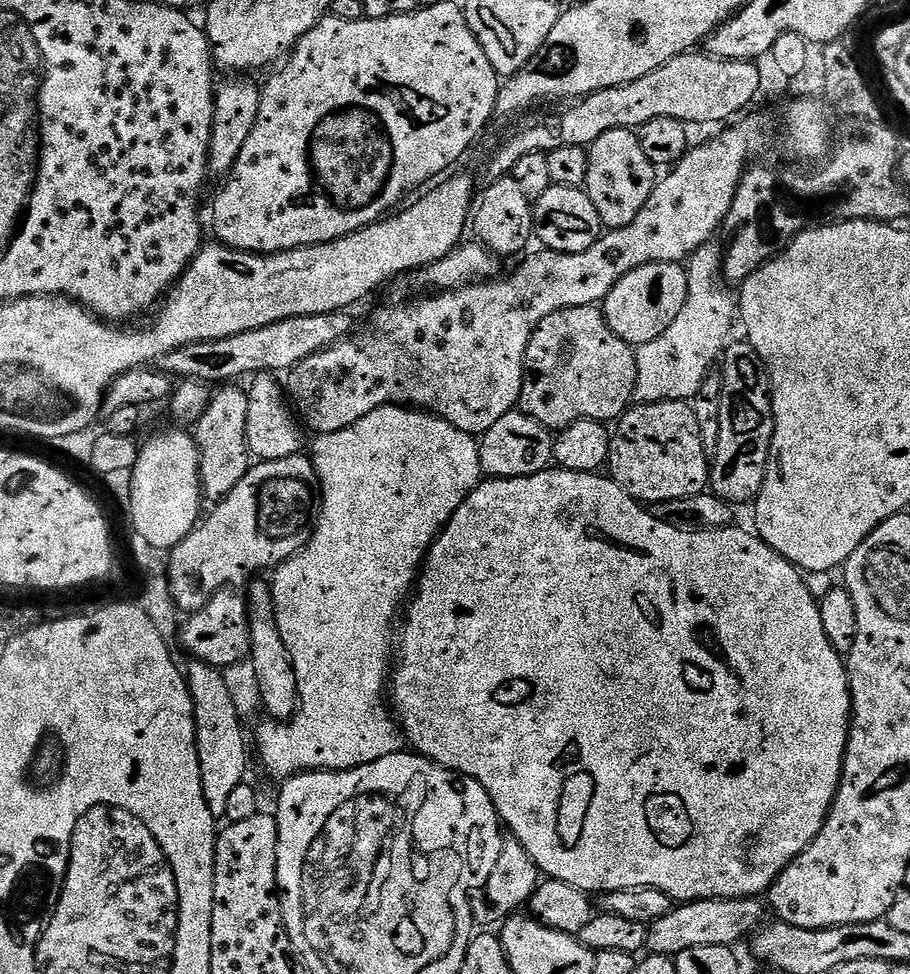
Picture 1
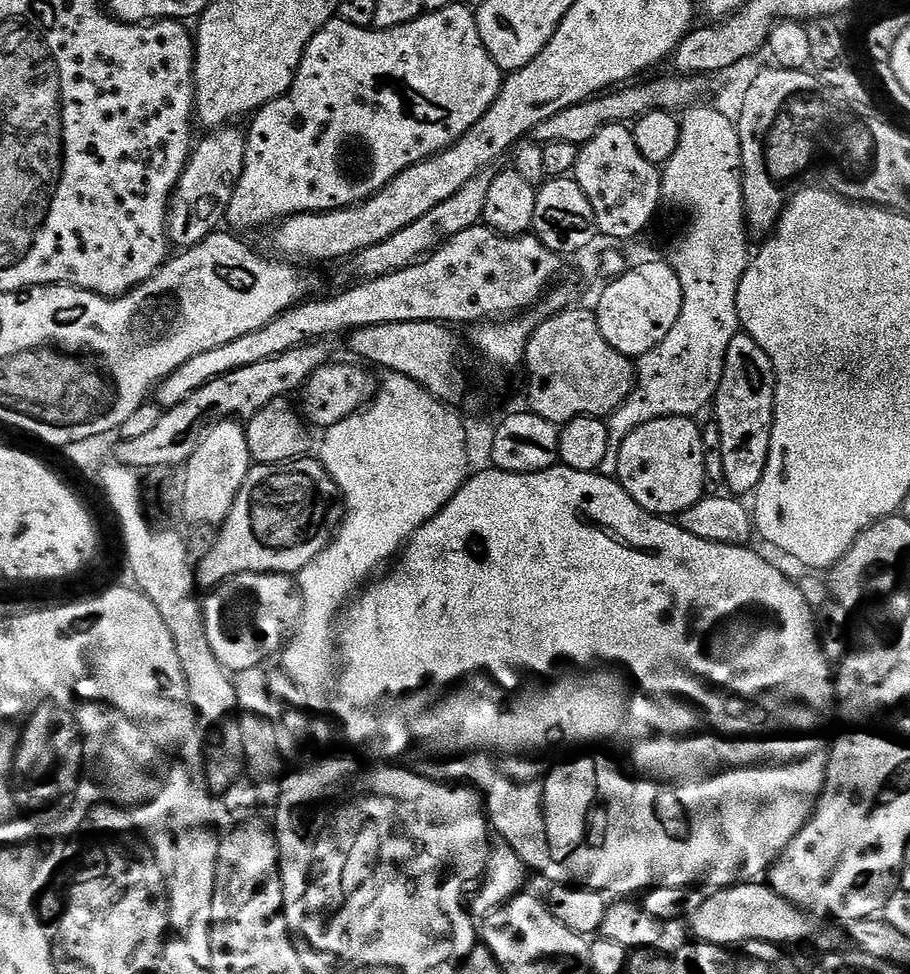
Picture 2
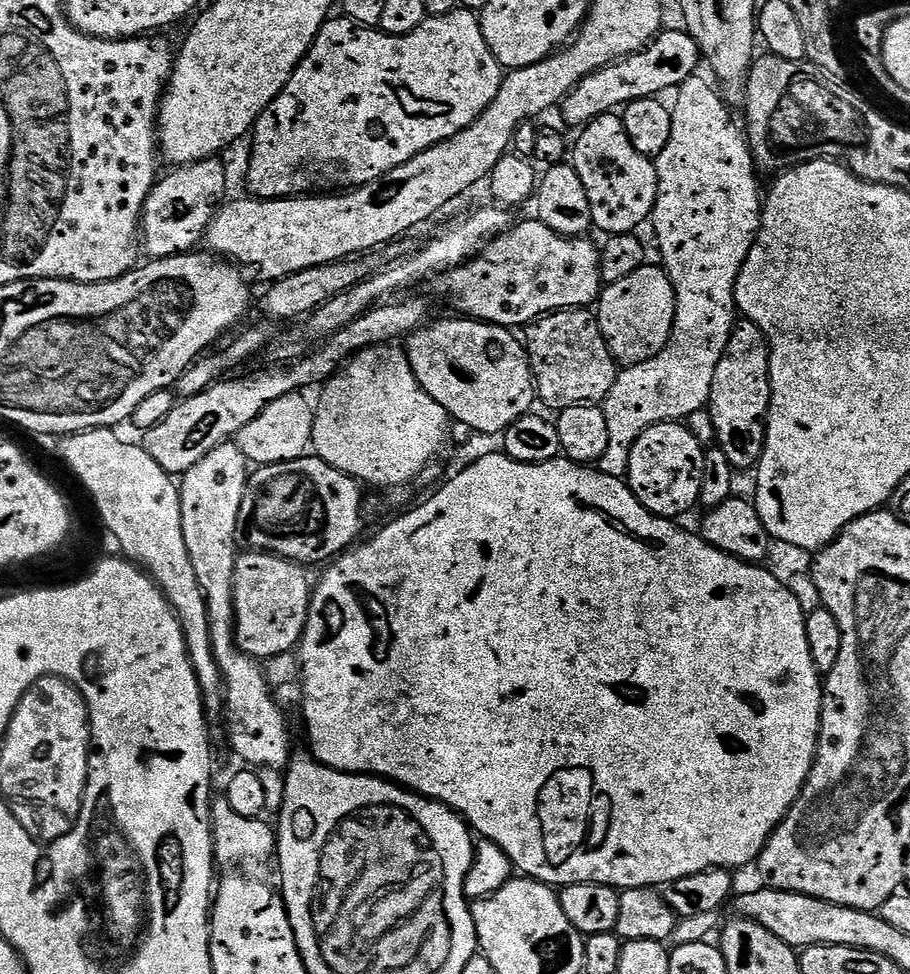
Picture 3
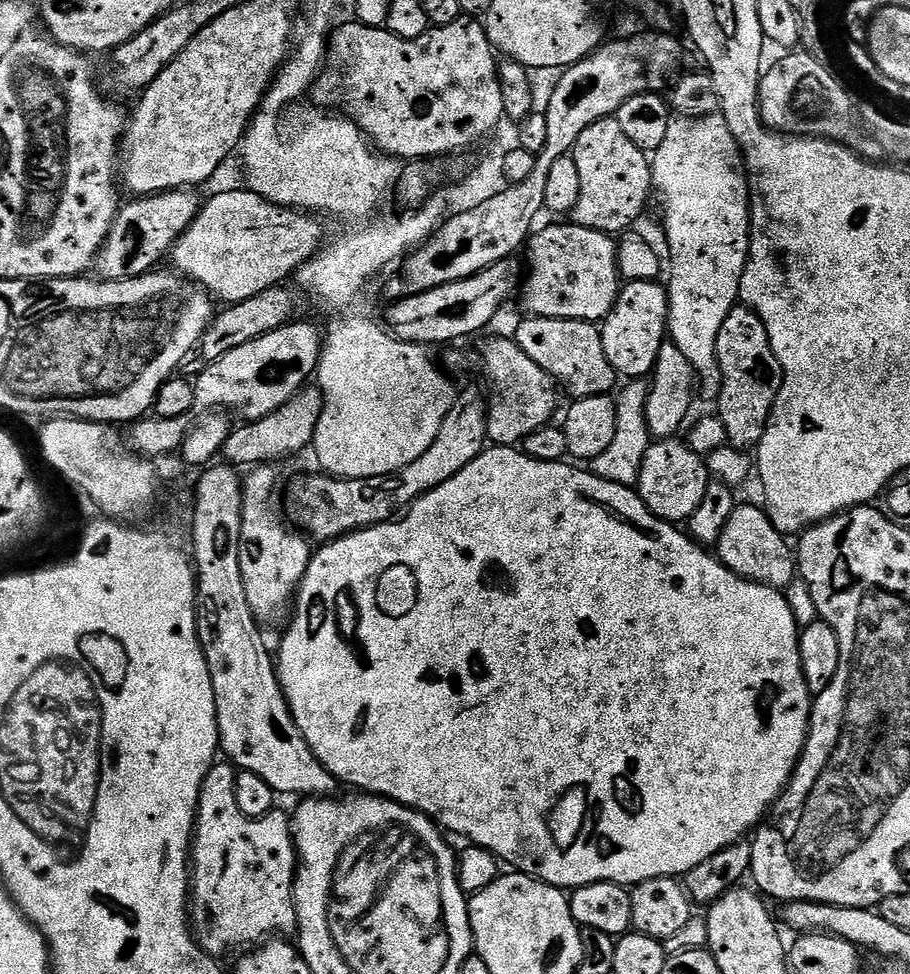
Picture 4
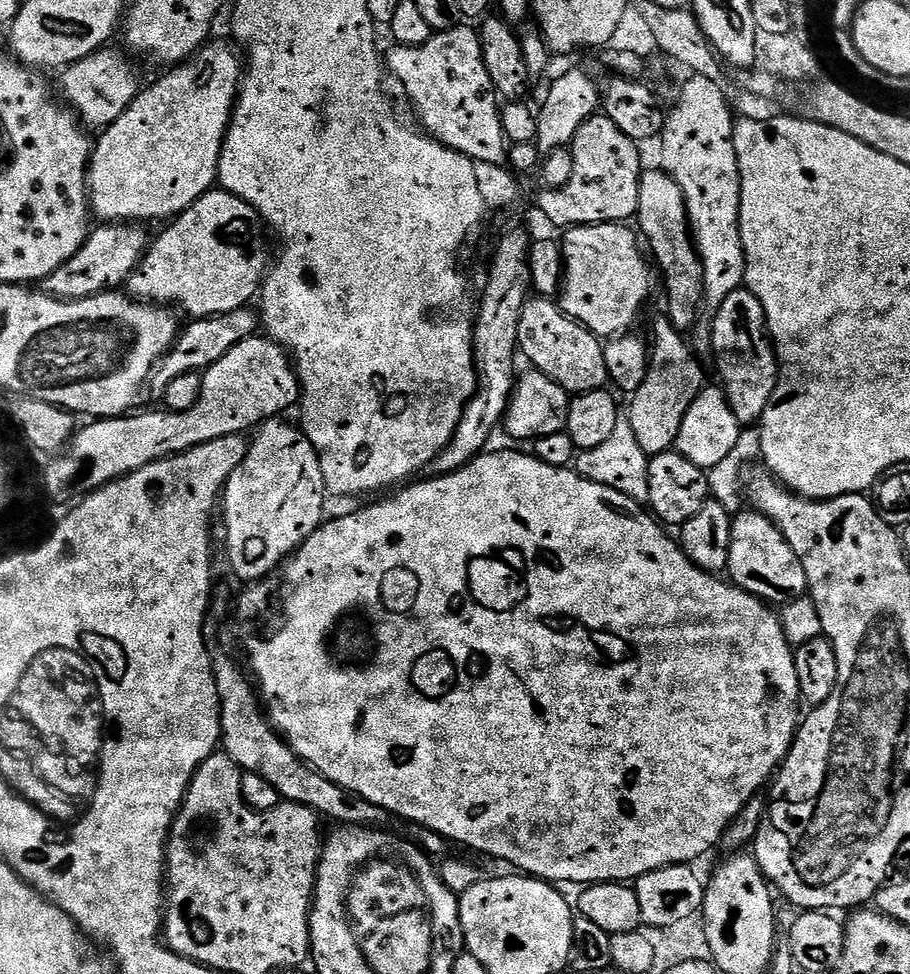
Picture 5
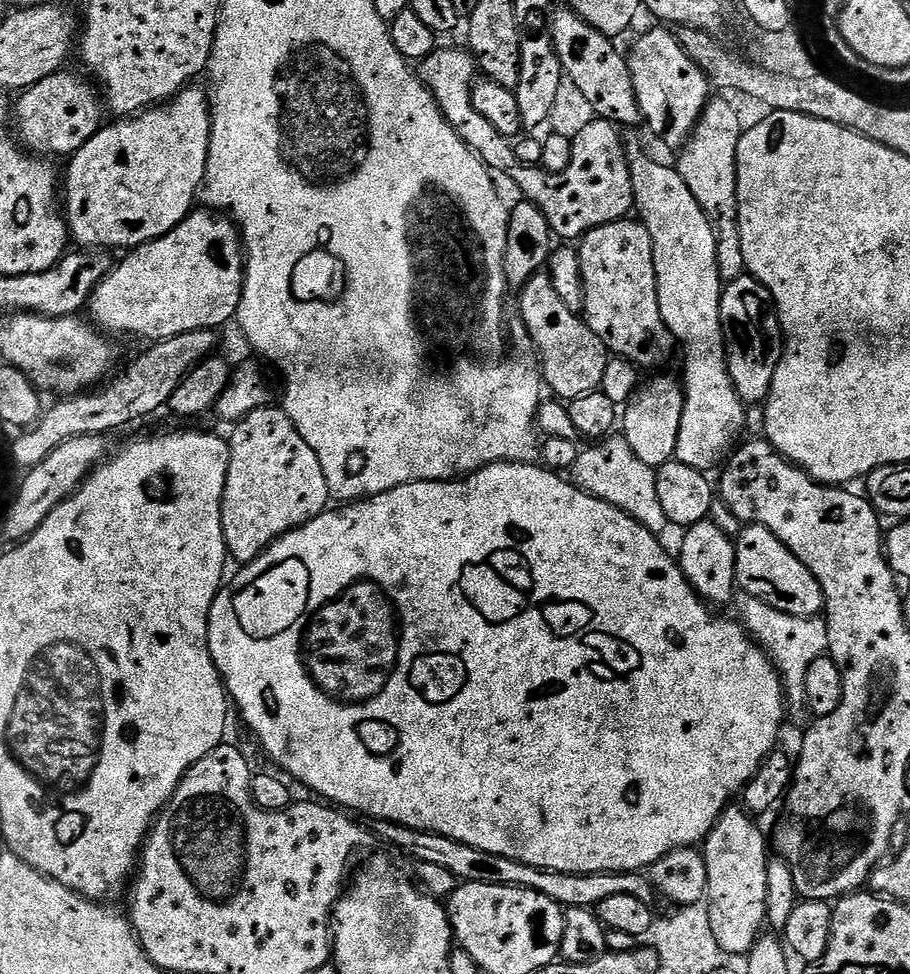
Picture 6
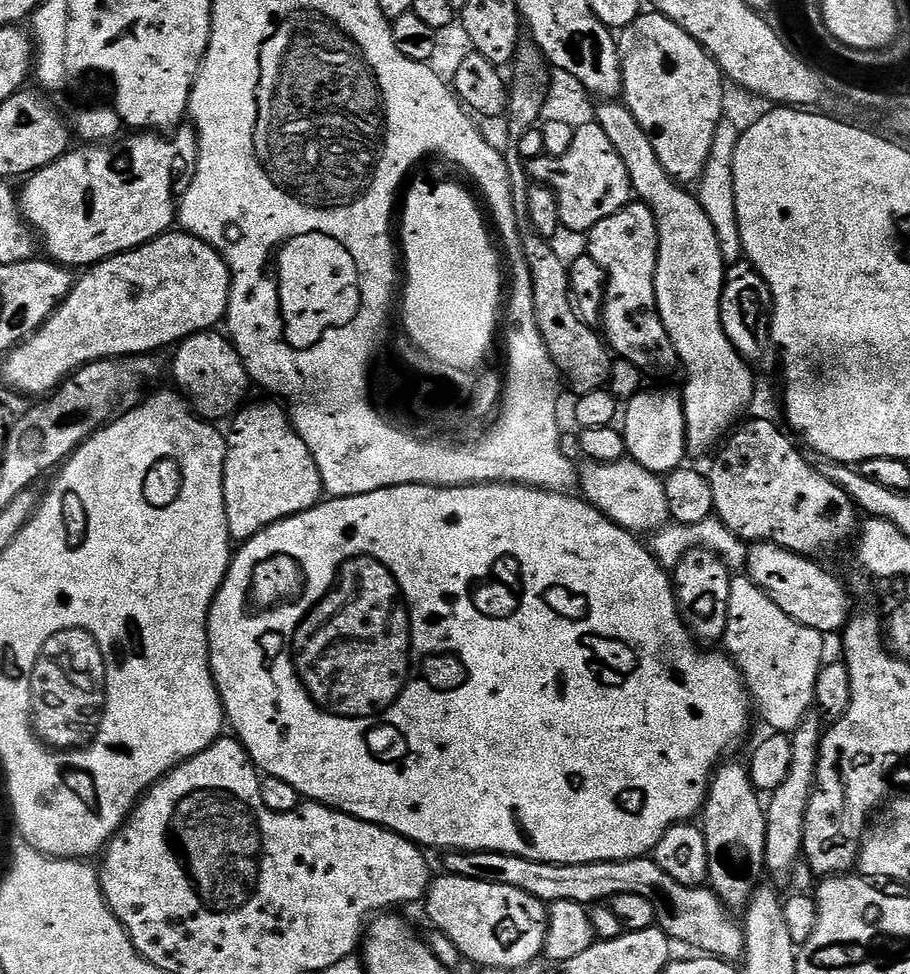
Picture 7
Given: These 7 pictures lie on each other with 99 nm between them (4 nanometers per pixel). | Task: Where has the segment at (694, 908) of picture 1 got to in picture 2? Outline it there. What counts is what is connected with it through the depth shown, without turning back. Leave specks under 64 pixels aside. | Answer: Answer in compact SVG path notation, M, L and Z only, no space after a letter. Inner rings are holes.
M767 883L735 884L733 888L722 888L705 897L702 910L690 917L692 932L702 944L716 944L720 948L731 949L732 944L743 946L754 942L770 942L788 946L811 941L817 935L817 917L804 912L798 906L786 902Z

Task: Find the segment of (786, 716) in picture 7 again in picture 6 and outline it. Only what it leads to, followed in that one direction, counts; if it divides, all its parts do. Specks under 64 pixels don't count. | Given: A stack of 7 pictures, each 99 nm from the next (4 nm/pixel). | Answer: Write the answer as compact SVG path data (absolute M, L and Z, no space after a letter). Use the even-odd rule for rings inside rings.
M741 595L739 600L739 619L748 629L748 635L764 649L779 670L787 703L803 705L806 701L806 670L810 670L810 662L814 662L814 658L823 656L828 651L827 619L820 616L795 616L753 596Z

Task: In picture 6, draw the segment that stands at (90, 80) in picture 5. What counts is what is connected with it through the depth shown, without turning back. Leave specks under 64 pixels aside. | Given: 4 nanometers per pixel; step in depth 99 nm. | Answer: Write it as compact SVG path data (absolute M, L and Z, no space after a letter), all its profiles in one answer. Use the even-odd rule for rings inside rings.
M61 70L42 78L42 82L23 89L17 95L20 97L16 104L14 100L14 132L27 151L44 158L71 158L78 149L86 146L95 132L100 131L102 104L97 89L85 80L72 72Z

